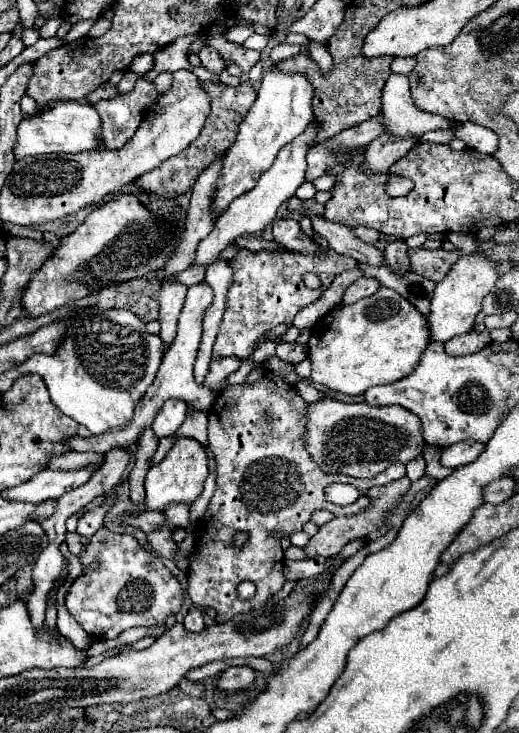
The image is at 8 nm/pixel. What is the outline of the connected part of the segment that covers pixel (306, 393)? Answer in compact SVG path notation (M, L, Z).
M299 382L295 387L300 396L302 396L302 398L304 398L304 400L308 403L317 402L323 399L320 392L311 385L304 385L304 382Z

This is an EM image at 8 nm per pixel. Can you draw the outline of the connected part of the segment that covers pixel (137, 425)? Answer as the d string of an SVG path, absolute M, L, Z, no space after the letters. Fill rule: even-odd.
M200 282L200 284L194 284L194 286L188 288L186 302L184 302L184 308L182 308L182 314L180 314L180 320L178 320L178 336L172 342L170 350L164 354L164 360L162 360L160 370L156 374L156 380L152 382L152 388L148 388L144 400L140 400L138 408L136 408L136 414L134 414L134 420L122 430L112 430L112 432L106 432L106 434L100 434L100 436L90 436L90 438L74 436L72 440L68 440L70 448L74 448L76 452L108 454L112 448L128 448L128 446L132 446L140 438L140 432L144 432L144 428L148 428L152 424L152 420L156 418L158 408L170 398L180 398L184 402L192 402L196 410L204 410L204 412L208 412L212 408L214 394L210 392L208 386L200 388L194 382L194 376L192 376L192 368L194 368L194 360L196 360L200 336L202 336L204 312L210 308L210 304L212 304L212 288L208 288L206 282Z

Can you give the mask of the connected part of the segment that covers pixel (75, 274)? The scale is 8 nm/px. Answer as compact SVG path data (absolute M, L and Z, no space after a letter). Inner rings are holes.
M122 194L120 198L94 208L86 220L62 240L54 254L32 272L30 282L20 292L24 312L30 318L38 318L64 304L90 296L100 288L128 282L150 272L162 272L176 250L180 232L184 232L184 220L186 214L178 206L168 220L162 220L138 200L138 194ZM166 222L170 222L174 230L168 230Z

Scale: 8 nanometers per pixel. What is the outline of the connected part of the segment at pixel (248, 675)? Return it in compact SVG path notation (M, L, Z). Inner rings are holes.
M230 666L218 678L218 688L226 692L246 690L256 678L256 670L250 666Z

